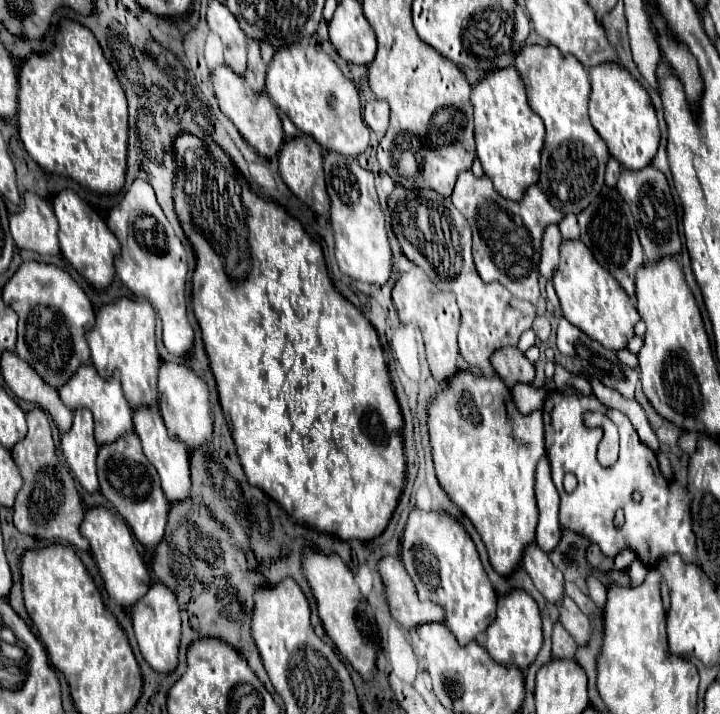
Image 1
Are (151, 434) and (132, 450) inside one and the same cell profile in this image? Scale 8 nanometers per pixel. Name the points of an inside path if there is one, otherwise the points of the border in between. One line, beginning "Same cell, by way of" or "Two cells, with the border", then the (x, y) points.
Two cells, with the border (133, 432), (136, 432), (136, 435), (140, 438), (144, 455), (158, 470), (162, 491), (164, 491), (166, 499), (171, 504)

